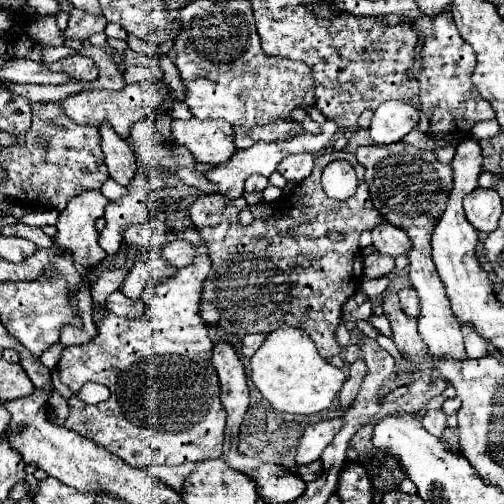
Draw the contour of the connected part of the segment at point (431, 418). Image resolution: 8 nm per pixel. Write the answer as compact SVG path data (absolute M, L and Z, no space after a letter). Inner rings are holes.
M434 396L430 402L428 402L428 408L426 408L426 416L422 418L422 424L426 426L428 432L432 432L434 436L444 436L446 432L446 416L442 412L442 402L444 398L442 396Z

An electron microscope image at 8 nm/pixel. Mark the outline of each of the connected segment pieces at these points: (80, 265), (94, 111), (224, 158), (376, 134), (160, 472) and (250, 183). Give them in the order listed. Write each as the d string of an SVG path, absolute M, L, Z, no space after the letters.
M84 190L82 194L68 200L68 206L60 212L60 218L58 218L58 224L56 224L58 234L54 238L54 246L72 254L74 266L82 272L86 288L88 288L86 276L88 276L90 268L96 266L106 256L106 252L98 244L98 230L96 230L96 220L100 216L104 216L106 204L108 204L108 198L104 198L100 190Z
M146 80L146 82L126 84L118 92L114 92L114 90L82 90L78 94L70 94L70 96L58 100L58 104L72 122L76 122L80 126L96 126L96 128L100 124L108 122L122 140L128 140L134 122L150 116L150 112L154 112L154 108L158 108L158 104L166 96L168 96L168 86L162 80Z
M174 120L174 140L186 146L198 162L224 164L236 154L234 128L226 120Z
M388 100L374 110L368 132L376 144L394 144L416 126L418 110L412 104L402 100Z
M190 462L190 464L182 464L182 466L174 466L174 468L170 468L170 466L152 466L152 468L146 468L150 474L154 474L156 478L160 478L164 484L168 484L170 488L174 488L174 490L182 490L182 486L184 486L184 480L188 478L188 474L192 472L192 470L196 470L198 468L198 462Z
M254 174L246 180L246 192L256 192L256 190L262 192L266 186L268 186L268 178L264 178L260 174Z

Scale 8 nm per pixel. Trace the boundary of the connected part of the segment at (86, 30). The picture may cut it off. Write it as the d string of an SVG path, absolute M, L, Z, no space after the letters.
M74 8L70 12L68 28L64 32L64 38L68 40L86 40L94 32L102 32L106 28L106 18L102 14L90 14L86 10Z

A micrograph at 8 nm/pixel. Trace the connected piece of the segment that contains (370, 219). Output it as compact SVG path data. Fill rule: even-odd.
M350 152L320 154L314 162L312 174L306 180L298 182L296 190L290 196L284 196L278 202L272 202L266 206L264 204L250 206L252 218L254 218L250 226L242 226L238 222L238 214L244 208L248 208L248 202L244 200L244 196L230 200L230 198L224 198L222 194L204 194L190 206L190 218L198 226L198 232L206 234L210 258L212 258L212 270L202 290L202 318L206 320L206 324L216 324L226 334L236 334L236 336L246 336L250 332L270 334L278 330L280 326L302 328L304 332L310 334L318 352L326 360L340 354L344 348L336 342L336 328L342 322L342 306L350 296L358 292L358 286L362 286L362 278L364 278L358 236L364 230L374 228L378 220L384 220L382 214L372 206L370 192L364 182L362 164ZM338 158L350 160L350 164L358 172L358 192L344 202L326 198L320 186L320 174L324 166L330 160L338 160ZM330 230L344 232L346 238L342 242L334 242L328 236Z

